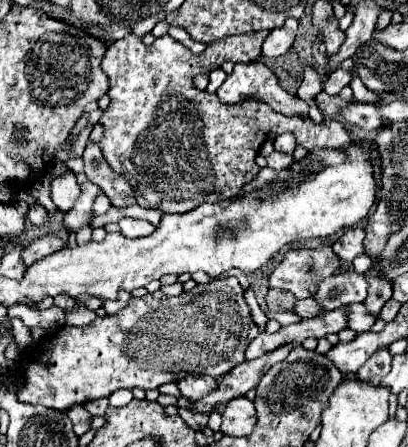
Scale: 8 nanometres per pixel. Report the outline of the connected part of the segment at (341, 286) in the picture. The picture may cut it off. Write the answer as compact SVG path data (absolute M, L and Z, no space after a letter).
M341 271L337 275L331 275L323 281L319 281L315 299L323 299L325 311L333 311L331 305L341 305L341 303L357 303L365 301L367 297L367 281L363 273L355 271Z

